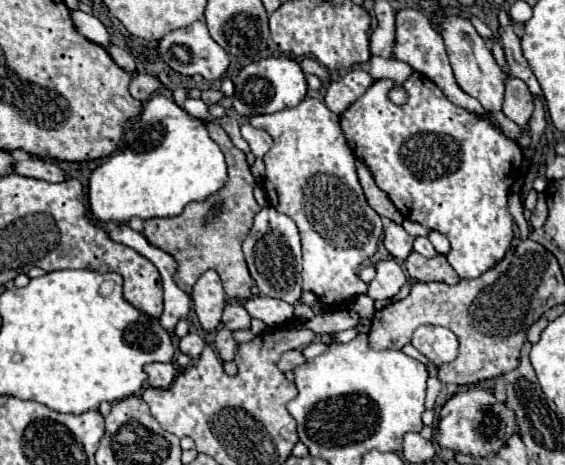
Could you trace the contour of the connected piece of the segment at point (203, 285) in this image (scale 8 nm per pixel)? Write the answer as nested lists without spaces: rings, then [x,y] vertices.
[[[207,270],[197,280],[193,288],[193,302],[195,302],[195,312],[201,322],[201,328],[205,332],[217,330],[217,326],[221,324],[223,306],[227,304],[227,300],[225,300],[221,280],[213,270]]]

